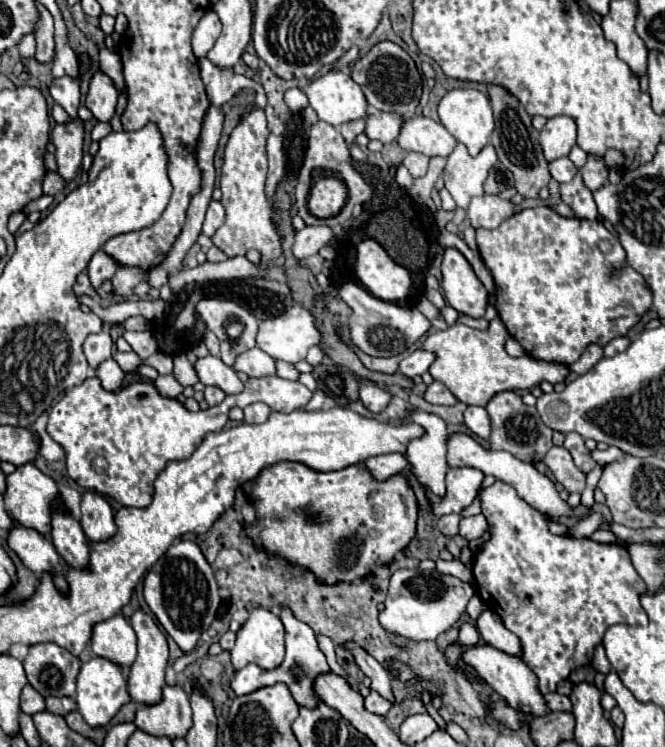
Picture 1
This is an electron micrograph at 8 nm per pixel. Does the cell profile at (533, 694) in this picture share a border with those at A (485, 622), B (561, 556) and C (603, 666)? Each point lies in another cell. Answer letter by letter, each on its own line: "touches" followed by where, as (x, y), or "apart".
A: touches (501, 650)
B: touches (534, 675)
C: apart

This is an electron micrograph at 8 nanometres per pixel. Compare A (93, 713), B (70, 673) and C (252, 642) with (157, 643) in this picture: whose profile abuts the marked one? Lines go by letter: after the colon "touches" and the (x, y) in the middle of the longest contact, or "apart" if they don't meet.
A: touches (127, 686)
B: apart
C: apart

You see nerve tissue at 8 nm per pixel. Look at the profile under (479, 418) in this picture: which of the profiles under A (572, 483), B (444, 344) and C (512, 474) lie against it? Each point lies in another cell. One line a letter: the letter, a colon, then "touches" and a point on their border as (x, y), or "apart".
A: apart
B: touches (476, 405)
C: touches (475, 436)

